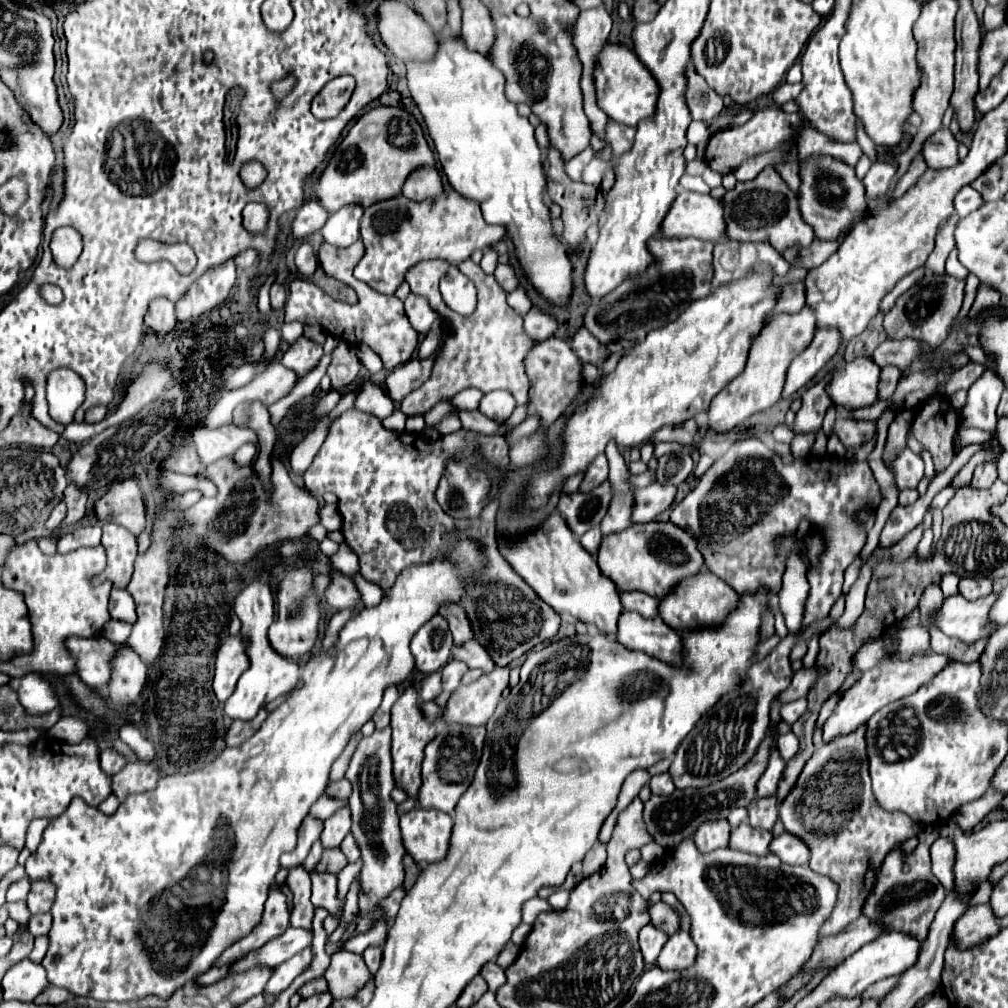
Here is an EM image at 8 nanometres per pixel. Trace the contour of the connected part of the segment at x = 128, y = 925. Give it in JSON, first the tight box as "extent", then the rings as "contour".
{"extent":[25,536,485,1000],"contour":[[[467,536],[453,538],[453,542],[449,542],[449,548],[455,550],[451,554],[453,560],[431,562],[431,564],[421,564],[421,566],[409,566],[397,578],[395,586],[385,592],[385,598],[379,606],[363,608],[359,614],[353,614],[349,618],[349,622],[345,624],[345,628],[341,630],[335,650],[331,654],[321,654],[321,656],[317,654],[307,662],[307,666],[303,668],[303,676],[301,676],[303,678],[303,688],[293,692],[287,698],[285,704],[281,704],[277,710],[273,710],[269,714],[269,718],[265,720],[265,724],[261,726],[261,730],[253,738],[249,738],[247,742],[243,742],[237,748],[225,748],[221,756],[217,756],[213,762],[209,762],[207,766],[203,766],[195,772],[173,774],[173,776],[159,778],[159,784],[157,784],[155,790],[129,796],[117,808],[117,812],[111,814],[111,816],[99,812],[97,808],[87,806],[81,798],[73,798],[73,802],[69,804],[65,814],[51,820],[49,828],[43,834],[43,842],[39,844],[37,852],[33,852],[29,856],[29,860],[25,864],[25,870],[27,870],[29,878],[33,878],[33,880],[37,880],[37,878],[53,880],[53,884],[57,886],[57,898],[55,898],[55,904],[51,908],[53,928],[49,932],[49,952],[41,962],[45,966],[47,978],[53,986],[63,986],[73,996],[83,996],[83,998],[137,1000],[137,998],[145,998],[145,996],[153,994],[153,996],[159,996],[159,998],[165,1000],[173,994],[173,990],[185,986],[187,980],[195,980],[199,974],[209,970],[227,946],[237,942],[241,936],[249,934],[249,930],[253,930],[253,926],[257,926],[257,922],[261,922],[263,904],[267,900],[267,894],[269,894],[271,886],[275,884],[275,874],[281,868],[279,856],[293,850],[293,846],[297,842],[297,830],[299,830],[303,818],[309,814],[311,804],[323,794],[333,762],[339,758],[339,754],[347,746],[349,736],[353,732],[357,732],[373,716],[373,712],[379,708],[383,690],[391,684],[403,682],[411,674],[411,670],[415,666],[413,654],[411,654],[411,648],[409,648],[409,642],[411,642],[413,634],[431,616],[437,614],[437,608],[443,600],[459,602],[459,598],[463,594],[463,580],[465,578],[479,578],[481,576],[481,570],[485,566],[485,556],[479,550],[479,544],[475,540],[471,540]]]}

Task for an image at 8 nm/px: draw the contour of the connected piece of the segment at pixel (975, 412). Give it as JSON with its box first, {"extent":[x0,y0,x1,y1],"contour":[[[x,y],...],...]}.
{"extent":[961,370,1003,430],"contour":[[[989,370],[969,388],[967,404],[961,412],[961,428],[973,426],[979,430],[995,430],[997,426],[997,404],[1001,400],[1003,382]]]}

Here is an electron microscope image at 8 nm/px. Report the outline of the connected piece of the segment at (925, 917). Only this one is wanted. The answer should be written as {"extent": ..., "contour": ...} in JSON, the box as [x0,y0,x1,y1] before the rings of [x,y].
{"extent":[863,826,945,940],"contour":[[[925,826],[919,830],[919,844],[913,852],[905,850],[891,850],[877,874],[877,892],[869,894],[863,914],[869,920],[883,922],[887,930],[899,930],[905,934],[915,936],[917,940],[925,940],[925,934],[929,934],[929,926],[935,918],[935,912],[939,910],[941,902],[945,900],[945,888],[931,872],[931,858],[929,848],[939,838],[939,828]]]}

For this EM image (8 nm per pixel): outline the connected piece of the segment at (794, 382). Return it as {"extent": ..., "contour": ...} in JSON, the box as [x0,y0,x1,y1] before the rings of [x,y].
{"extent":[783,328,841,398],"contour":[[[817,328],[813,342],[789,366],[783,398],[789,398],[799,388],[803,388],[835,356],[839,346],[841,346],[841,334],[837,334],[837,330]]]}

